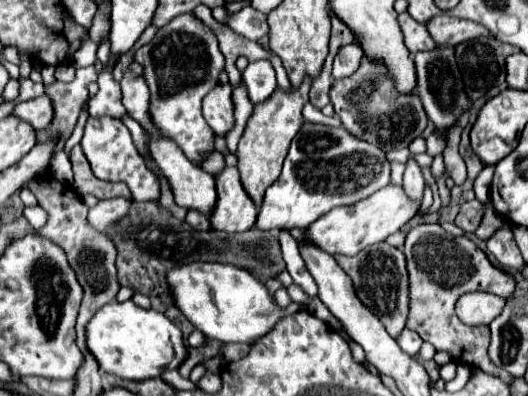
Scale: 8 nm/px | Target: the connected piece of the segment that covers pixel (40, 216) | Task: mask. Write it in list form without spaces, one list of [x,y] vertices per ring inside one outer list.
[[[25,206],[23,216],[29,220],[29,224],[31,224],[35,230],[39,230],[39,228],[45,224],[45,220],[47,220],[47,214],[43,212],[41,206]]]

